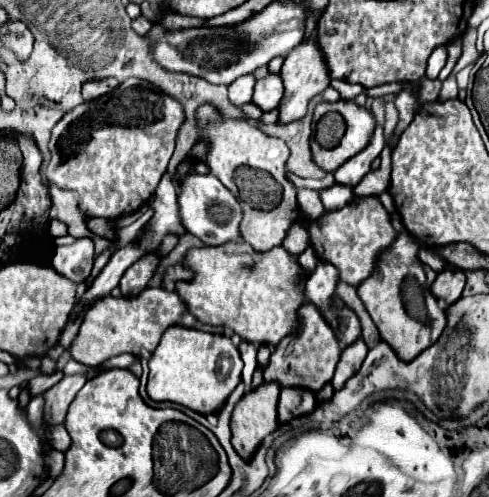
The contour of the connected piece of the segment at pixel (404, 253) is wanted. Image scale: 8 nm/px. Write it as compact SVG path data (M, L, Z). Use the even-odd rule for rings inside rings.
M400 233L398 239L396 239L396 245L392 245L392 261L388 261L388 265L384 265L384 269L380 269L380 273L376 273L376 277L372 277L372 281L364 281L364 285L360 285L360 289L358 289L360 299L364 301L366 311L370 313L372 321L376 323L382 341L386 341L396 351L396 355L402 361L412 361L418 353L422 353L432 343L436 343L438 337L442 335L444 327L446 327L444 313L436 315L436 311L440 311L440 309L434 303L434 297L430 297L430 293L426 293L428 311L430 311L428 313L428 321L434 323L434 325L424 325L418 319L412 319L406 313L406 309L404 309L404 301L402 301L402 285L404 285L404 281L408 277L414 277L414 279L420 279L420 281L424 279L422 265L416 265L416 261L420 261L416 257L418 249L420 247L416 243L416 239L412 239L408 233Z

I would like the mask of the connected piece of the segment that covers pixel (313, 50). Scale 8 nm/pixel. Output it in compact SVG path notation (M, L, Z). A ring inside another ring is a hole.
M312 35L312 39L308 39L306 43L300 43L296 49L292 49L292 53L286 57L282 71L280 71L280 79L284 83L284 97L278 105L278 123L292 123L298 121L306 115L308 111L308 101L322 93L330 79L328 79L328 69L324 65L324 57L316 45L316 37Z

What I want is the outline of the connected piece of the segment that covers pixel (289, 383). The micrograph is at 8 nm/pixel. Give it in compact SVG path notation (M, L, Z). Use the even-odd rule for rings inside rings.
M306 303L300 307L300 325L298 333L292 337L286 337L284 343L280 343L274 353L270 355L270 363L264 369L264 383L278 383L280 387L300 387L308 391L320 391L330 379L336 369L336 363L340 361L342 347L336 341L334 329L322 319L316 305Z

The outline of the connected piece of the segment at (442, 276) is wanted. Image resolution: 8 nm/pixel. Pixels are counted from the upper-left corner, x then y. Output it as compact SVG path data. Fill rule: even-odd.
M444 269L438 273L430 291L436 299L442 299L446 305L452 305L460 299L466 283L466 275L460 269Z

